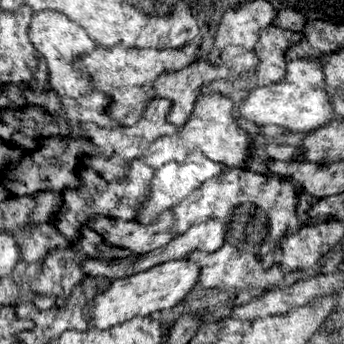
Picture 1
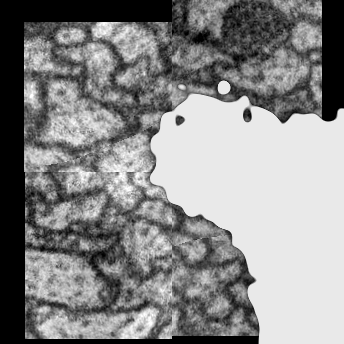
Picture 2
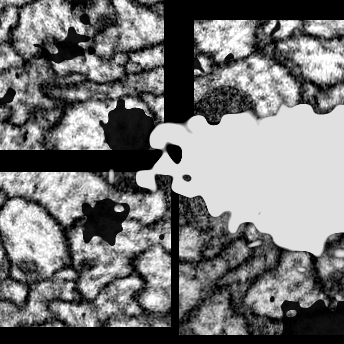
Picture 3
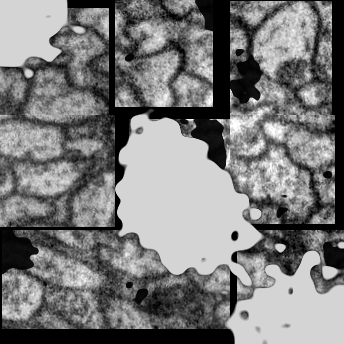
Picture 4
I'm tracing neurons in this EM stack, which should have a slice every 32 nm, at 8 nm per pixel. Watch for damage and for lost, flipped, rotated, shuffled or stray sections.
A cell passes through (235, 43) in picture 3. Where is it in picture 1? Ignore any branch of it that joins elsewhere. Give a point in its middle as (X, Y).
(211, 132)

